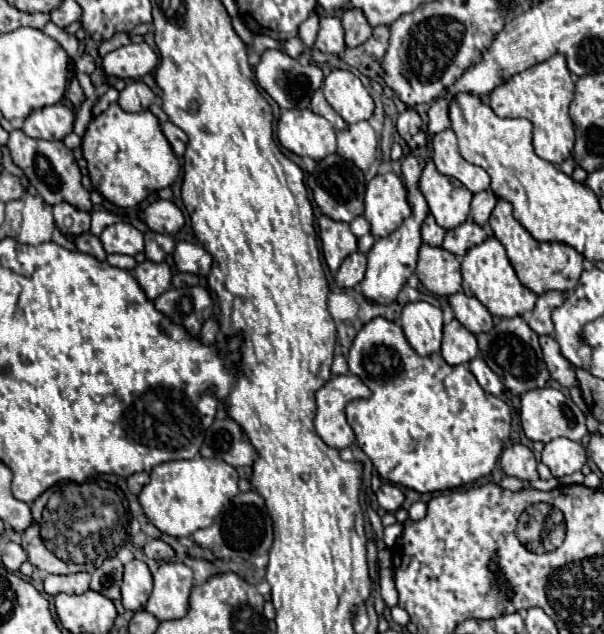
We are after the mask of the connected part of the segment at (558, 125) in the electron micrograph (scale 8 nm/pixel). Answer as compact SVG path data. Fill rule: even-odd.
M553 55L551 59L517 73L507 83L499 85L489 95L489 107L497 117L523 117L533 123L533 147L535 153L549 163L563 163L573 153L575 131L569 117L569 103L573 99L573 81L567 71L563 55Z

